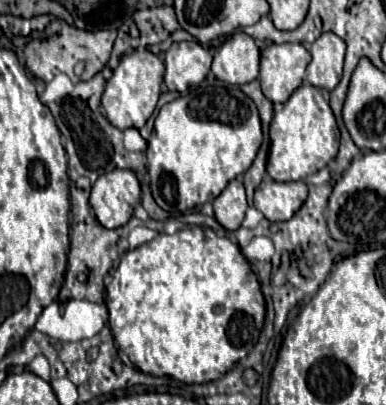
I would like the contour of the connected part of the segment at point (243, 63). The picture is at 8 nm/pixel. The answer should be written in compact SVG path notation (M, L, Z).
M245 32L229 36L213 54L211 72L229 84L247 84L259 76L259 48Z

